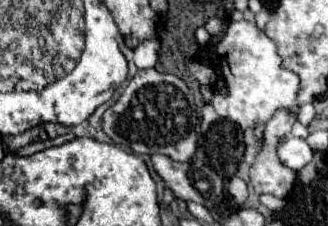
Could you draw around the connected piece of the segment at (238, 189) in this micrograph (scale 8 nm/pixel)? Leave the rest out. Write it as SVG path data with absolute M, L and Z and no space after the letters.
M237 176L231 178L229 184L227 184L227 190L229 190L229 194L233 196L233 200L237 204L245 204L245 200L247 200L247 182L243 178L237 178Z

